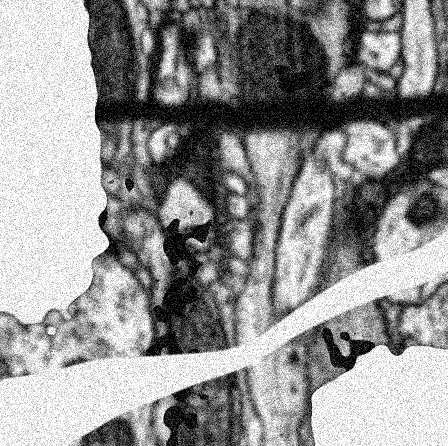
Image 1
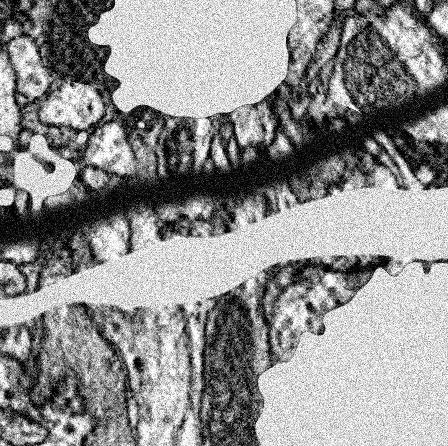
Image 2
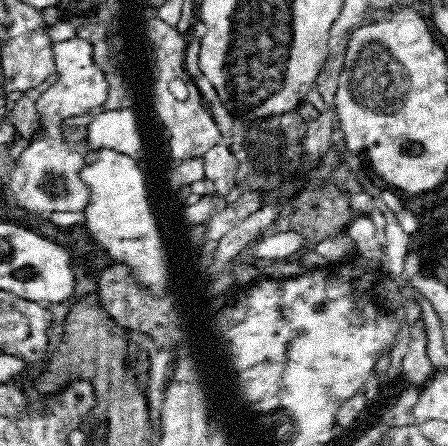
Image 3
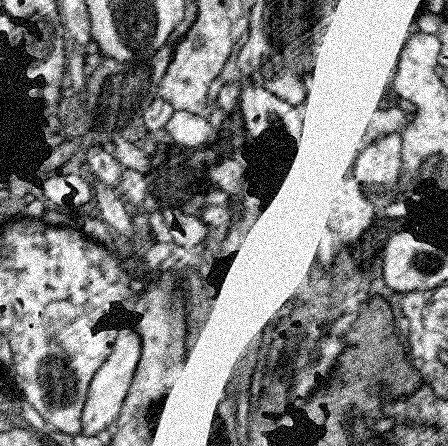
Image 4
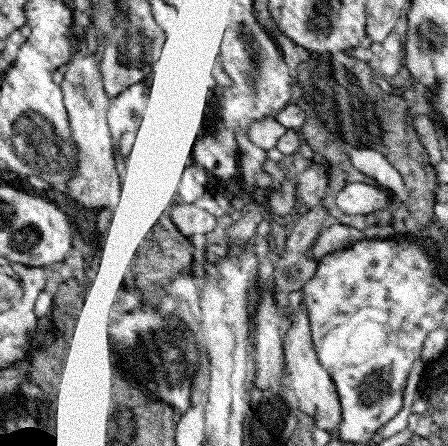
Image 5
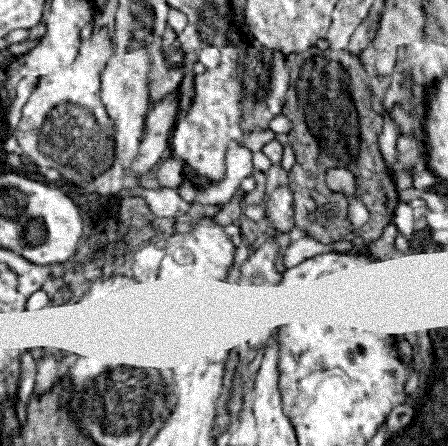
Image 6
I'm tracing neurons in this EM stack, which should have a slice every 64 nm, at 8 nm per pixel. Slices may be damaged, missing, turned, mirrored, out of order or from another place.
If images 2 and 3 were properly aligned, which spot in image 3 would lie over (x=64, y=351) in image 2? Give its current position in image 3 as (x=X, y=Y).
(x=79, y=345)

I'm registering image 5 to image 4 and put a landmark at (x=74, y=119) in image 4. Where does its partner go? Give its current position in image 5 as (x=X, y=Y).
(x=393, y=125)

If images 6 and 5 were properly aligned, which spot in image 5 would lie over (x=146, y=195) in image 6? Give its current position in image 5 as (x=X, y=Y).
(x=169, y=211)

